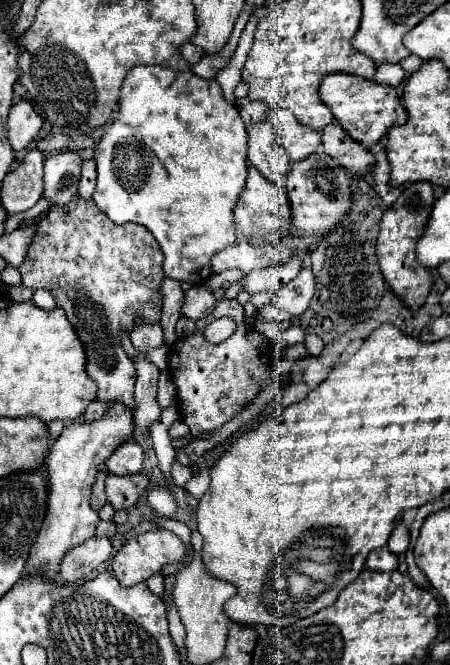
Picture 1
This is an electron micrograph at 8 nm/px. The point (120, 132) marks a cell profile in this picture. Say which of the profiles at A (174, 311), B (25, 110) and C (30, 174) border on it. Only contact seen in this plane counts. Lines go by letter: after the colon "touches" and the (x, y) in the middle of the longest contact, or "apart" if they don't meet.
A: touches (172, 278)
B: apart
C: apart

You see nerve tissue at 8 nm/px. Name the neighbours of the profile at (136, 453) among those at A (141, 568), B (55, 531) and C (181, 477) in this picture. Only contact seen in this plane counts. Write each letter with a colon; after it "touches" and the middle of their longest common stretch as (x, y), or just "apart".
A: apart
B: touches (116, 449)
C: apart

